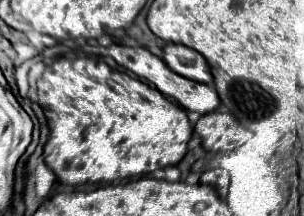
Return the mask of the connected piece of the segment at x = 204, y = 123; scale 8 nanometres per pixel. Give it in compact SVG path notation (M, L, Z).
M215 110L213 114L205 114L195 124L195 134L203 138L203 148L209 152L227 152L241 144L245 144L253 132L243 128L233 114Z

